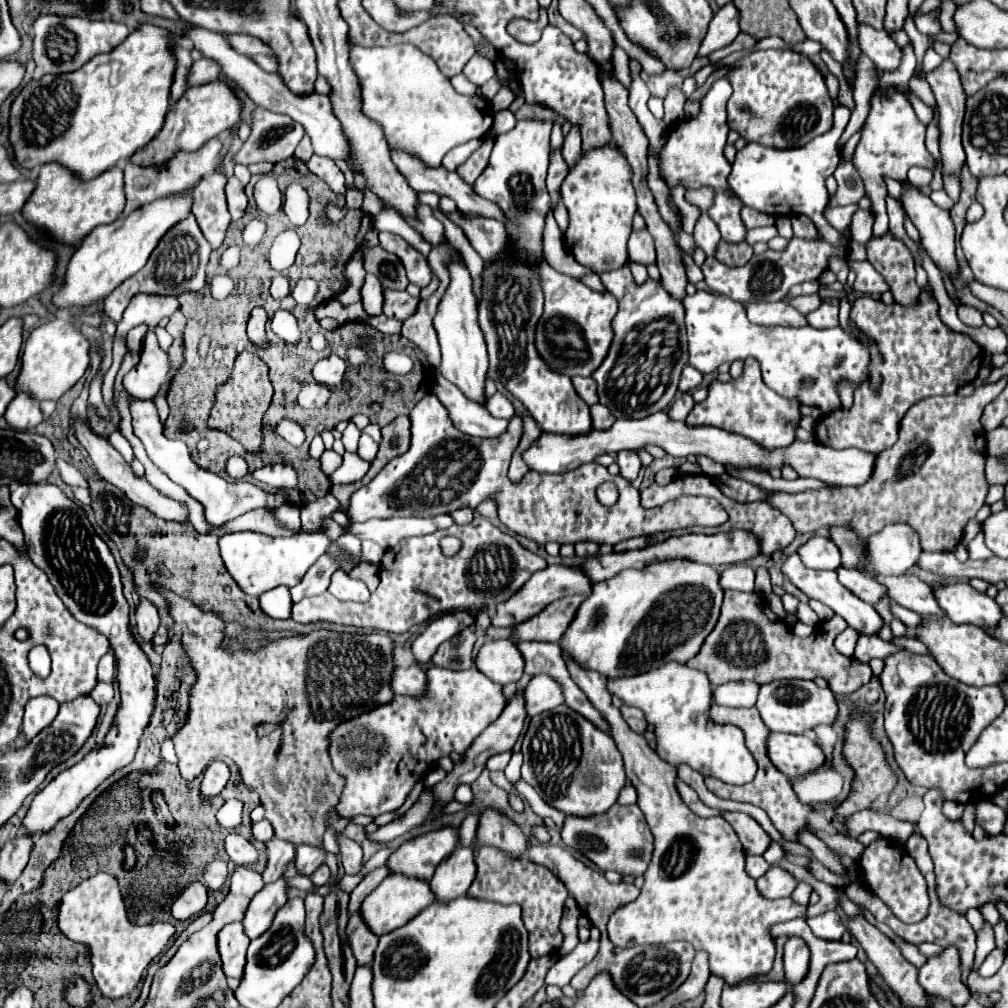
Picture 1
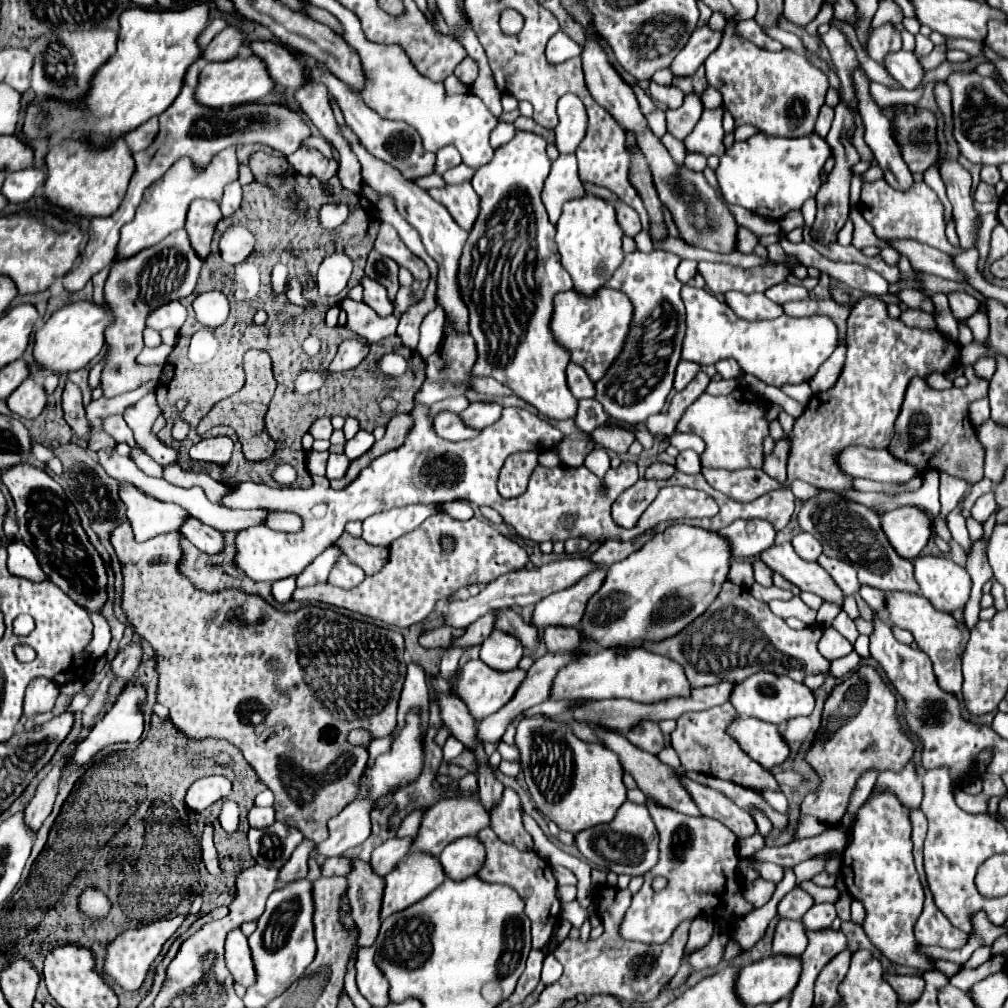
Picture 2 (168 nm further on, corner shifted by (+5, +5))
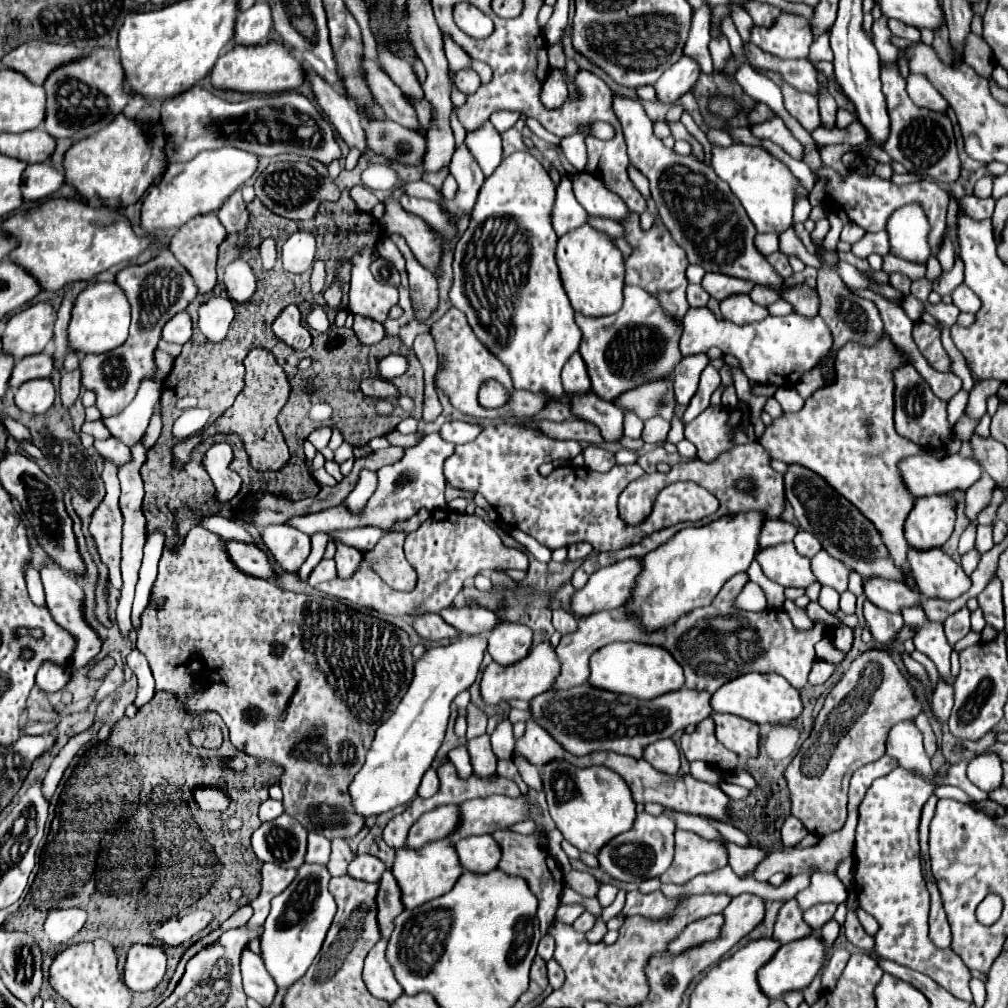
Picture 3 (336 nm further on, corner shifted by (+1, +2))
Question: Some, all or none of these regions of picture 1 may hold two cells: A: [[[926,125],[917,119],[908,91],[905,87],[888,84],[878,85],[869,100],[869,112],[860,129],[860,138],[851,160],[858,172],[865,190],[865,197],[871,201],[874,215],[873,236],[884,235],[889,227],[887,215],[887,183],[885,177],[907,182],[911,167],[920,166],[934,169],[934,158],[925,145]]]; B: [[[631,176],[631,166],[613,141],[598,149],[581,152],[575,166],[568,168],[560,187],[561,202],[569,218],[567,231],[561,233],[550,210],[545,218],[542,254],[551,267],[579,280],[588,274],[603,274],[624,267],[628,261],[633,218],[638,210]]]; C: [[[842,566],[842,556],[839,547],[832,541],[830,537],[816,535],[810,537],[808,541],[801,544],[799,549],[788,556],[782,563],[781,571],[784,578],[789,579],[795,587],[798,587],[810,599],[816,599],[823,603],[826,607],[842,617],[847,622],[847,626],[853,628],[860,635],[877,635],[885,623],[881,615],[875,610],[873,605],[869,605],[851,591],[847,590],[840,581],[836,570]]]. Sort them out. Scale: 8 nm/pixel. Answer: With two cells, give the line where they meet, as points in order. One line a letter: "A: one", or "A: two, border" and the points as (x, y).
A: one
B: two, border (564, 234), (563, 243), (566, 248), (578, 262), (586, 265), (593, 272)
C: two, border (796, 552), (800, 560), (809, 568), (835, 570)

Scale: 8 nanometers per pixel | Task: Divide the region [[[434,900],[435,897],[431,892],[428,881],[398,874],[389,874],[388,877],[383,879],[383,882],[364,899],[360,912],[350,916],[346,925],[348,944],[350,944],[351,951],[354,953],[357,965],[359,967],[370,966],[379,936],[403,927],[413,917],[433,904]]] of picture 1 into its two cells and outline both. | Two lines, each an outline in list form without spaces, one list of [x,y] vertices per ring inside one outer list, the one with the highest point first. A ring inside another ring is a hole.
[[[389,874],[364,899],[361,904],[360,914],[368,930],[371,930],[379,938],[380,935],[391,933],[391,931],[395,931],[395,929],[406,925],[413,917],[419,915],[425,908],[433,904],[434,900],[435,897],[433,896],[433,892],[431,892],[428,881],[409,878],[409,876],[405,875]]]
[[[360,912],[354,913],[348,919],[346,934],[357,965],[359,967],[370,966],[375,948],[377,948],[378,938],[363,923]]]

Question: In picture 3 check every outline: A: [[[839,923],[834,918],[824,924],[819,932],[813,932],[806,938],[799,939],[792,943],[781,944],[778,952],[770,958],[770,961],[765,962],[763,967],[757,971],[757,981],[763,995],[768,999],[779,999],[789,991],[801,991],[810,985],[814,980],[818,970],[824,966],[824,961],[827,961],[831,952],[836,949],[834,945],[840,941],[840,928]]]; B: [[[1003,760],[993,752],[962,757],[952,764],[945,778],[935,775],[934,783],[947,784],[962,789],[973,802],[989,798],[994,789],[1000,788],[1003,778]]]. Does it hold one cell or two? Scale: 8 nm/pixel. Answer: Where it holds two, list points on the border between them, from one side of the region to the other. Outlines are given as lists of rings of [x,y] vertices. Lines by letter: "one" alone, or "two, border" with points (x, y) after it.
A: two, border (818, 933), (818, 938), (822, 943), (824, 960)
B: two, border (969, 759), (966, 764), (966, 776), (988, 794)

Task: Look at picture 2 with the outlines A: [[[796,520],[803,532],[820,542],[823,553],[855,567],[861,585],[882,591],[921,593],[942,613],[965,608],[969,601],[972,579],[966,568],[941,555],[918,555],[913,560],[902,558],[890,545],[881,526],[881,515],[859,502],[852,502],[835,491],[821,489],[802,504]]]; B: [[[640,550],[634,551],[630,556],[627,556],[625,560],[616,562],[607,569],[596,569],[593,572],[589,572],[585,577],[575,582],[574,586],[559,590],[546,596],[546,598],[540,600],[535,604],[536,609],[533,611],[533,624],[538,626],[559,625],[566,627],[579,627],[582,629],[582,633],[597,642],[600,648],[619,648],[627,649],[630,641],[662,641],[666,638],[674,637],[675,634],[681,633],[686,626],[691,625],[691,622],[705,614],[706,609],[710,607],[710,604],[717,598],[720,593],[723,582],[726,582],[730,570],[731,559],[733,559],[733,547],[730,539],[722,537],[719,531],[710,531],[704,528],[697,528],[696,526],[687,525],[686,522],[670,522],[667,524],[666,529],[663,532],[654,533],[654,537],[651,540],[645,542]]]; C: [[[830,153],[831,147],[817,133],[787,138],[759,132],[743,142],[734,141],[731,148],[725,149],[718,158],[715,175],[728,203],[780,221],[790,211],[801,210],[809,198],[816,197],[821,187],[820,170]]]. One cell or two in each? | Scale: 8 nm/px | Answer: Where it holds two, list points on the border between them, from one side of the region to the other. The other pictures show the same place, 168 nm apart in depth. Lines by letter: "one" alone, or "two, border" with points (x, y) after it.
A: two, border (911, 561), (914, 579), (918, 584), (919, 592)
B: two, border (607, 569), (600, 589), (586, 603), (580, 620), (580, 627)
C: one

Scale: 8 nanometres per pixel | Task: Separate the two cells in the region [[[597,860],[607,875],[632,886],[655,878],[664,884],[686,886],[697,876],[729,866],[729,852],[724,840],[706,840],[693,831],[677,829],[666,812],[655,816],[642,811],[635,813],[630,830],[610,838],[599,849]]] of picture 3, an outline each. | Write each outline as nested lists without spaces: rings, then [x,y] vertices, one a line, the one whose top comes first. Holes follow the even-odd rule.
[[[646,811],[635,813],[631,829],[610,838],[610,841],[599,849],[597,860],[600,869],[613,879],[632,886],[642,881],[659,878],[674,861],[676,828],[674,820],[671,820],[666,812],[657,816]]]
[[[675,830],[674,861],[659,878],[661,883],[686,886],[702,874],[729,866],[724,840],[706,840],[693,831]]]

